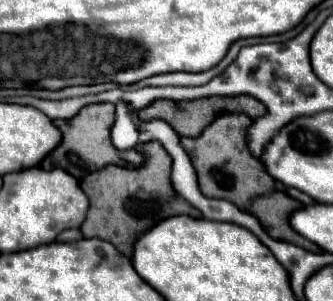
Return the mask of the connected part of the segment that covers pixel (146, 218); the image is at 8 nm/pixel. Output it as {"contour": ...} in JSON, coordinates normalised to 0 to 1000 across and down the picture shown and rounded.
{"contour":[[[474,472],[414,478],[408,498],[432,518],[432,545],[420,558],[360,558],[360,551],[318,551],[246,591],[246,631],[270,658],[270,691],[252,744],[240,751],[258,791],[300,791],[342,811],[372,850],[390,857],[396,811],[420,771],[450,764],[474,744],[474,731],[565,711],[601,724],[607,711],[577,691],[565,671],[541,664],[511,611],[511,558],[517,525]]]}

